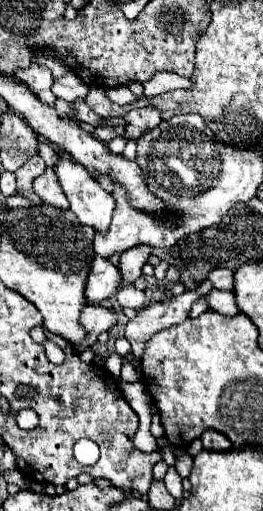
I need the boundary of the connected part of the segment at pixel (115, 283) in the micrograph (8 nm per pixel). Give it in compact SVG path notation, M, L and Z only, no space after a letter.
M96 256L86 282L88 304L98 304L102 300L112 298L120 286L122 286L122 278L120 278L118 266L110 262L110 258Z

